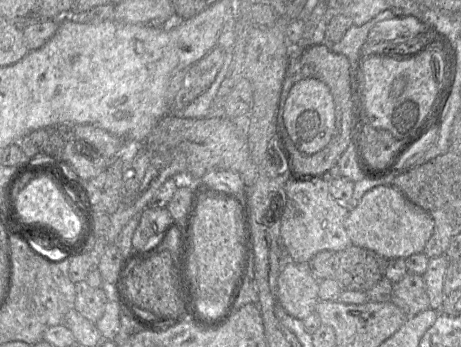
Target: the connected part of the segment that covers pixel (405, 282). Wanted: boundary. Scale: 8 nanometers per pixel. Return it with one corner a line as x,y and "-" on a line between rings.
408,272
401,280
393,283
391,302
399,307
408,317
428,309
430,302
423,276

